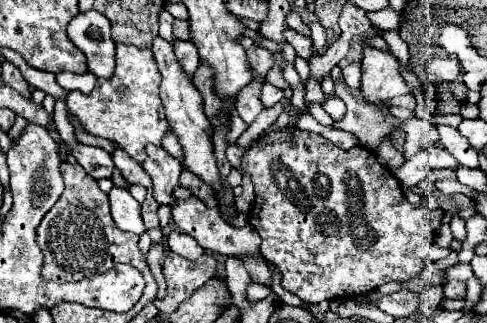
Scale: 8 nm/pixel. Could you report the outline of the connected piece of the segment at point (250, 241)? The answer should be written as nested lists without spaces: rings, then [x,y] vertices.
[[[196,196],[188,198],[188,200],[178,200],[178,204],[172,208],[172,218],[176,222],[176,226],[190,234],[204,250],[214,252],[214,254],[234,254],[234,252],[258,252],[260,248],[260,236],[254,228],[250,228],[250,224],[242,226],[242,228],[234,228],[228,226],[222,218],[218,208],[208,208],[204,202],[200,202]]]

